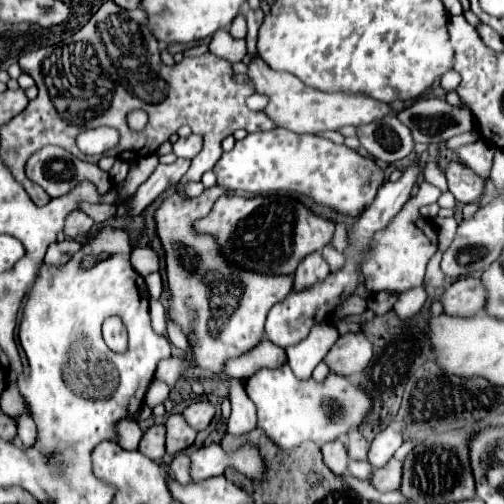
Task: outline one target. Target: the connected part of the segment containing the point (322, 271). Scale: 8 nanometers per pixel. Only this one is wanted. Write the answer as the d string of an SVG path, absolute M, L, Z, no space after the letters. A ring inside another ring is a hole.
M315 251L315 253L307 255L307 257L299 263L299 267L297 267L297 271L295 271L295 285L293 285L293 287L295 287L295 289L305 289L305 287L309 287L309 285L313 285L313 283L325 279L329 273L331 273L331 271L329 271L329 265L327 265L327 261L323 259L321 251Z

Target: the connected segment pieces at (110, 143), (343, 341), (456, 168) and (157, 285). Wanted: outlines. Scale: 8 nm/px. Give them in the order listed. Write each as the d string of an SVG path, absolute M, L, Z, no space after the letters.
M97 127L83 131L75 137L75 143L81 153L85 155L99 155L109 151L109 147L115 147L119 141L119 133L111 127Z
M345 333L335 341L325 361L331 371L349 377L361 373L371 361L371 357L373 345L363 333Z
M451 163L445 171L447 181L449 181L449 191L455 195L459 203L475 203L483 191L485 191L485 181L477 177L469 167L461 163Z
M149 273L149 277L145 277L145 283L147 283L147 291L149 291L151 299L157 301L161 297L161 291L163 291L161 275L159 273Z

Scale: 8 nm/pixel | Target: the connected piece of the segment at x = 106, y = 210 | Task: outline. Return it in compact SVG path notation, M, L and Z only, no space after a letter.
M87 201L79 202L79 210L87 213L95 223L102 223L105 220L115 217L117 207L107 204L91 204Z

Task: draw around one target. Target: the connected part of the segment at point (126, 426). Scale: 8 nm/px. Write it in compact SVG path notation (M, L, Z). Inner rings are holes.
M133 419L121 421L117 425L117 433L119 433L119 445L123 449L127 449L127 451L137 451L139 449L139 441L143 437L143 431L137 425L137 421L133 421Z

